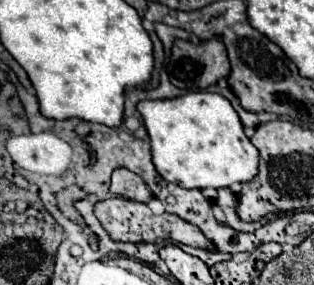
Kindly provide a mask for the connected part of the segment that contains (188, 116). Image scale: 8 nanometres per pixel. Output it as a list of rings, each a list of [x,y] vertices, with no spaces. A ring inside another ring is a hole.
[[[188,92],[178,98],[138,102],[144,126],[150,136],[152,162],[158,174],[182,188],[228,188],[234,182],[248,182],[258,172],[258,150],[242,130],[242,122],[232,104],[214,92]]]

